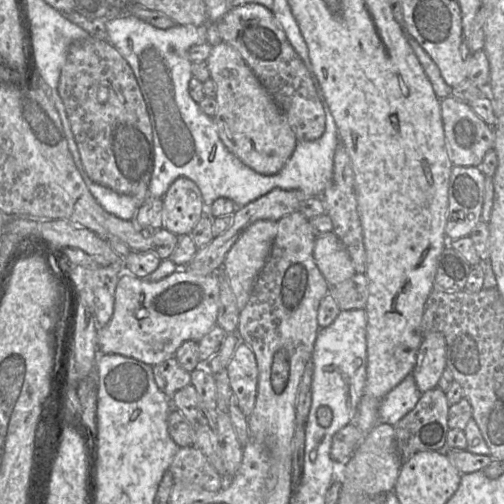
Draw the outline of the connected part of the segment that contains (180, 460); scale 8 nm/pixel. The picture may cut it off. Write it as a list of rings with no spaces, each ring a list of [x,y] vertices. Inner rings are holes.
[[[195,446],[182,447],[169,467],[173,479],[217,492],[223,488],[221,477],[206,456]]]

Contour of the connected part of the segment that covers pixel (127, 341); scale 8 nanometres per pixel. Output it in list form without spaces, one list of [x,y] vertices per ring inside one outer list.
[[[178,269],[171,275],[152,282],[124,272],[116,286],[113,316],[106,326],[97,331],[97,349],[104,354],[118,354],[150,366],[158,365],[174,357],[184,342],[199,342],[217,325],[219,296],[218,274],[202,276],[191,274],[186,269]]]

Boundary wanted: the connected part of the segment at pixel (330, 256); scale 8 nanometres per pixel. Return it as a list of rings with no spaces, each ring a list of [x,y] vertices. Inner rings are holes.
[[[334,232],[317,235],[313,256],[330,287],[344,282],[356,273],[346,247]]]

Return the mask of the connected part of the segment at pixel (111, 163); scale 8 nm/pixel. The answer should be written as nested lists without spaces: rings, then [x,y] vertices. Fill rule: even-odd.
[[[94,37],[75,41],[68,49],[65,64],[61,70],[58,91],[65,106],[82,165],[95,182],[138,200],[146,200],[153,173],[153,133],[146,102],[135,75],[122,55],[108,41]],[[100,87],[108,90],[108,99],[99,103]]]

